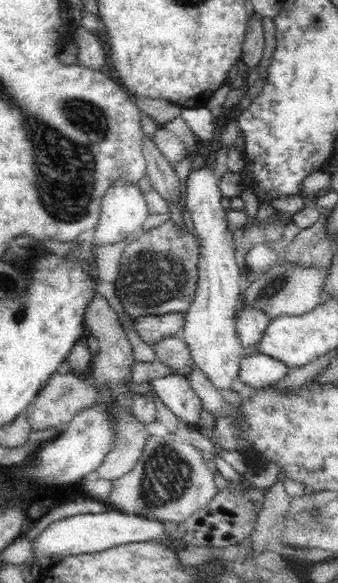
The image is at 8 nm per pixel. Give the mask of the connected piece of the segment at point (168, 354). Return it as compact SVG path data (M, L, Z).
M171 335L154 345L154 352L175 375L182 375L182 369L192 363L188 345L181 335Z

